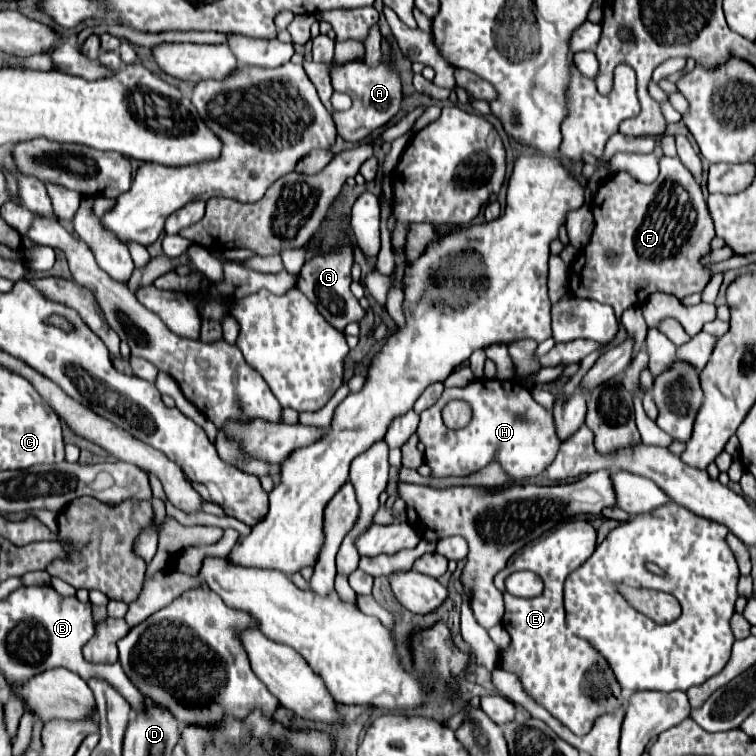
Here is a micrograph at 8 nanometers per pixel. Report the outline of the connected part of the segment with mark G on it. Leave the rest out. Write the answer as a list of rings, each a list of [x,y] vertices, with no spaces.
[[[345,248],[335,254],[315,256],[313,260],[305,262],[305,266],[301,270],[301,280],[299,280],[299,290],[311,300],[311,304],[315,304],[315,308],[321,312],[321,316],[331,326],[335,326],[339,332],[343,332],[345,324],[359,322],[365,316],[365,310],[359,306],[359,300],[349,290],[351,266],[353,266],[351,248]]]

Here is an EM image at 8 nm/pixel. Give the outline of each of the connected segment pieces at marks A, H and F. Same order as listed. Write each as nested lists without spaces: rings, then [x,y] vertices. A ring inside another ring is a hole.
[[[349,62],[349,64],[333,64],[329,70],[333,90],[347,92],[353,98],[351,110],[342,112],[334,111],[332,114],[335,128],[343,140],[349,142],[363,142],[373,130],[385,126],[401,108],[401,82],[395,70],[395,62],[389,68],[383,62],[377,68],[371,68],[363,62]]]
[[[473,380],[469,382],[469,386],[463,388],[445,388],[443,396],[427,410],[421,412],[421,422],[417,428],[417,436],[419,442],[425,444],[425,464],[431,468],[431,476],[433,478],[447,478],[447,476],[469,476],[477,470],[481,470],[483,466],[487,466],[491,462],[491,458],[497,456],[499,464],[503,466],[503,470],[513,476],[513,480],[525,480],[525,478],[533,478],[539,476],[555,458],[557,450],[559,450],[559,438],[555,432],[555,424],[553,424],[553,416],[539,406],[533,398],[531,392],[515,382],[515,380],[507,380],[507,382],[499,382],[499,380]],[[447,398],[463,398],[465,402],[471,404],[473,408],[473,420],[469,426],[461,428],[461,430],[449,430],[443,424],[441,418],[441,410],[447,404]]]
[[[663,156],[663,158],[659,160],[659,178],[657,178],[653,184],[641,184],[641,182],[635,180],[629,172],[617,172],[617,174],[613,174],[613,176],[601,186],[601,190],[595,194],[591,212],[593,212],[593,216],[595,216],[595,230],[593,230],[593,236],[591,236],[589,244],[583,248],[579,262],[575,262],[575,264],[571,266],[571,270],[569,270],[569,288],[571,288],[571,292],[573,292],[577,298],[597,300],[597,302],[601,302],[601,304],[609,304],[609,306],[615,310],[617,320],[619,320],[619,326],[621,326],[621,334],[617,334],[617,342],[623,342],[623,340],[625,340],[625,334],[627,334],[625,328],[623,328],[623,324],[621,324],[621,314],[623,314],[627,308],[641,306],[641,304],[649,298],[649,294],[653,294],[653,292],[665,292],[665,294],[671,294],[671,296],[683,300],[685,296],[691,296],[691,294],[701,292],[701,290],[709,284],[709,280],[713,278],[711,264],[703,264],[701,260],[703,260],[703,256],[707,256],[707,254],[711,252],[711,240],[715,238],[715,228],[713,228],[713,222],[711,222],[711,216],[709,216],[709,210],[707,210],[707,204],[705,204],[701,186],[695,182],[695,178],[689,174],[689,170],[681,164],[679,158],[667,158],[667,156]],[[663,184],[665,184],[665,200],[667,200],[665,204],[667,204],[667,206],[661,208],[661,204],[657,202],[657,194],[661,194]],[[599,228],[609,230],[609,234],[611,234],[613,238],[617,238],[617,240],[599,240]]]

